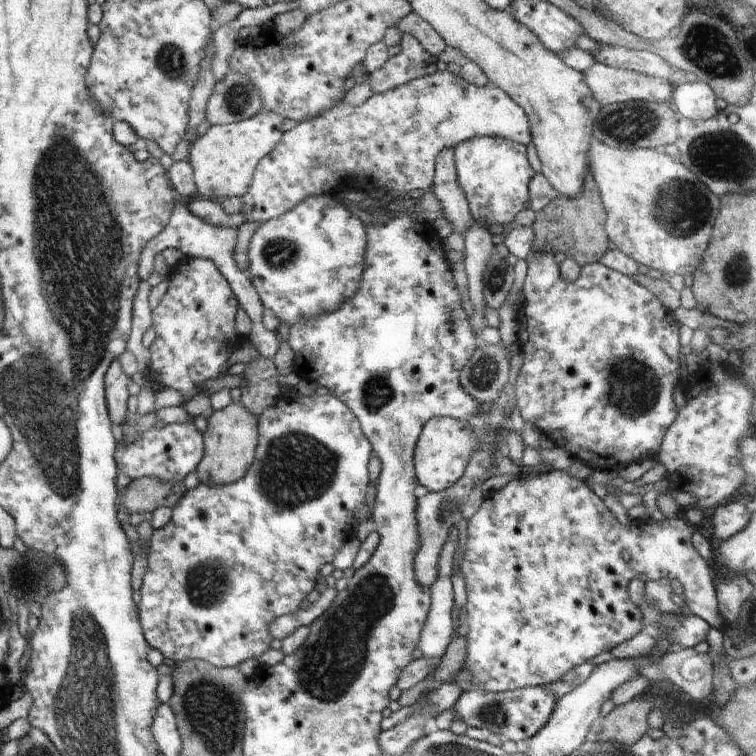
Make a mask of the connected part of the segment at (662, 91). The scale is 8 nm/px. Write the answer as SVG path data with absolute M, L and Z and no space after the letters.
M592 63L592 66L581 72L584 82L590 89L592 98L599 102L600 106L630 101L672 103L673 87L667 80L651 77L642 73L626 69L612 68L602 63Z

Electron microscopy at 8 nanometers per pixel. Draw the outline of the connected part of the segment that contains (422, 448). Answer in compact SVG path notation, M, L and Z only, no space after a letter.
M432 417L427 420L413 452L417 482L427 488L426 491L434 492L452 486L464 474L468 459L477 449L478 443L464 420L450 417Z

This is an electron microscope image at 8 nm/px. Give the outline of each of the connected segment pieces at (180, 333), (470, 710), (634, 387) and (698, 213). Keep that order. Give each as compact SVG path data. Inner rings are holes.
M181 257L178 264L171 268L167 277L168 289L159 306L151 312L152 324L156 337L152 345L151 360L148 368L143 370L146 385L155 388L174 388L187 396L187 401L197 394L197 386L210 378L223 376L229 369L226 364L228 357L242 344L250 340L248 335L240 335L236 332L234 321L238 312L239 302L232 290L227 278L216 268L216 265L208 259L200 257Z
M476 687L461 692L454 703L455 719L465 722L469 727L488 728L505 740L526 740L534 736L551 717L559 699L548 693L546 687L520 687L514 690L492 692Z
M534 251L526 258L527 276L523 283L521 292L524 294L520 312L517 319L517 341L524 353L524 362L516 380L514 392L519 404L517 421L529 430L541 432L547 436L555 446L564 448L566 452L577 460L581 460L588 467L596 470L621 469L631 462L639 462L643 459L652 459L659 450L663 436L668 427L676 420L679 405L673 399L673 392L680 384L683 374L683 362L678 357L680 345L680 322L652 292L637 283L632 277L616 272L600 261L588 263L581 267L579 277L573 282L564 282L560 276L557 264L554 262L554 253L549 251Z
M599 143L594 148L589 147L587 157L591 175L596 181L607 214L605 231L610 242L639 264L645 264L650 269L656 268L664 272L665 276L692 276L704 260L704 253L721 207L721 197L712 194L693 172L662 149L640 147L620 150Z

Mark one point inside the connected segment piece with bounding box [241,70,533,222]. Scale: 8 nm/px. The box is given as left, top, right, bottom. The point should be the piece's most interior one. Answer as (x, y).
(392, 140)

